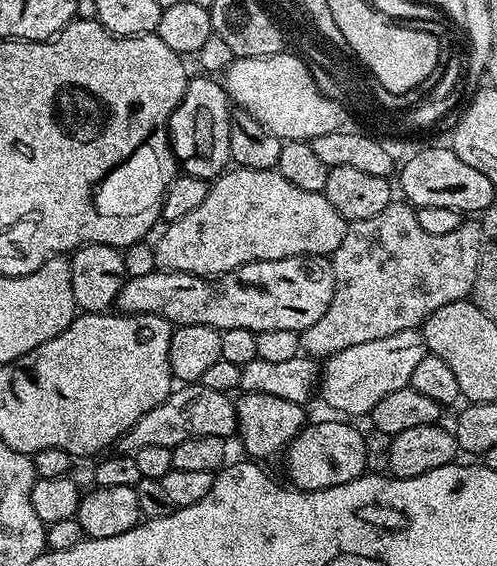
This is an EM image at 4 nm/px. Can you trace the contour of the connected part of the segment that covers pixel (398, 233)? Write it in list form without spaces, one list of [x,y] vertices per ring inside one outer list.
[[[405,201],[389,203],[387,209],[375,213],[375,217],[352,220],[345,228],[339,249],[335,249],[331,256],[337,282],[331,305],[327,305],[327,313],[323,313],[315,325],[300,332],[302,352],[324,361],[330,355],[343,353],[343,349],[351,349],[351,345],[363,345],[363,341],[379,341],[379,337],[391,337],[391,333],[420,328],[435,309],[466,298],[472,292],[480,252],[480,222],[463,221],[459,229],[435,237],[435,233],[426,233],[419,226],[416,210]]]

